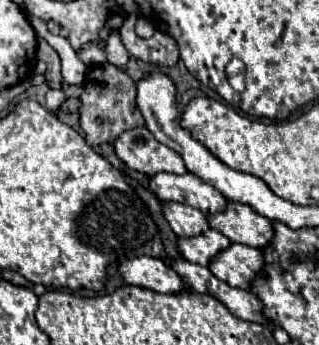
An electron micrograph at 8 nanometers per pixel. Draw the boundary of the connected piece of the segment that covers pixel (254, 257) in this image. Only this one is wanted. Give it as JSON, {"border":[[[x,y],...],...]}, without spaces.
{"border":[[[231,244],[227,250],[219,252],[209,266],[217,278],[235,288],[251,288],[255,276],[265,272],[265,258],[259,248],[245,244]]]}

